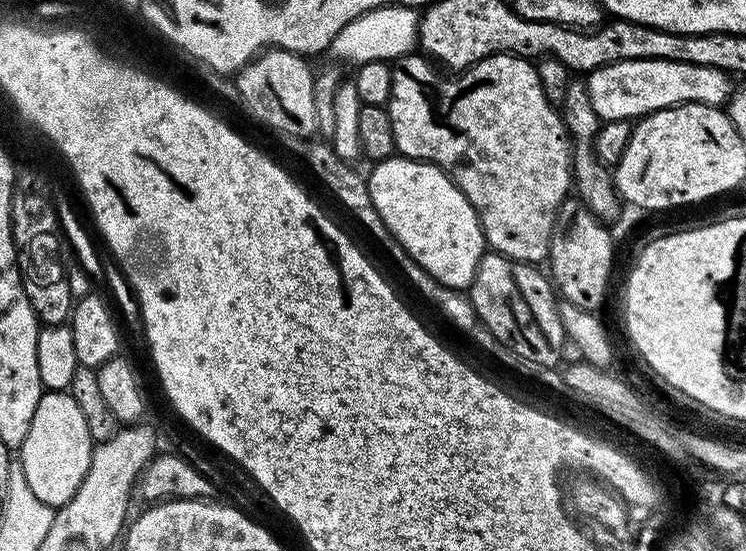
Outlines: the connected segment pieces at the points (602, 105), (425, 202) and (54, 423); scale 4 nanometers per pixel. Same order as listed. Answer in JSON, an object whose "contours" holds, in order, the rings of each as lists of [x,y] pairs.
{"contours":[[[[627,60],[626,62],[614,62],[610,66],[602,66],[598,70],[587,73],[586,83],[590,102],[594,102],[594,110],[600,116],[601,121],[606,120],[630,120],[643,118],[651,112],[657,112],[663,108],[672,108],[675,104],[715,104],[727,105],[730,99],[730,87],[728,88],[729,73],[717,68],[706,66],[694,66],[686,62],[670,62],[669,60]]],[[[397,154],[389,160],[379,161],[373,168],[376,169],[366,176],[370,198],[393,238],[422,270],[428,271],[440,284],[452,289],[467,289],[478,270],[478,262],[485,254],[486,241],[478,214],[474,206],[470,206],[466,194],[458,190],[454,181],[437,164],[425,164],[422,160],[410,160]]],[[[67,390],[62,392],[45,391],[38,402],[38,410],[34,410],[34,422],[30,422],[30,434],[26,434],[26,442],[18,450],[18,459],[26,474],[26,482],[30,482],[30,490],[34,490],[37,498],[42,498],[53,510],[61,508],[82,486],[86,478],[86,470],[90,470],[90,458],[94,449],[94,441],[86,426],[86,418],[82,418],[82,410],[78,410],[78,402]]]]}

